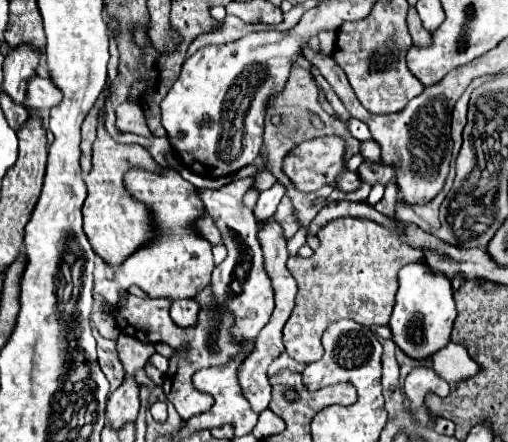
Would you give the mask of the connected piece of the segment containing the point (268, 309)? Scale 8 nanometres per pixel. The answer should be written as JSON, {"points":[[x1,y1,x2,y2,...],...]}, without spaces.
{"points":[[259,155,257,159,259,165,255,175,233,179,221,189,201,189,201,199,207,207,207,213,213,217,217,229,223,235,223,245,227,247,225,261,213,269,211,285,215,289,217,305,223,305,235,315,235,325,231,329,235,341,253,341,273,313,271,277,267,277,267,271,263,268,263,253,257,238,259,226,253,211,249,211,241,201,245,189,249,189,255,183,255,177,265,169,265,157]]}

